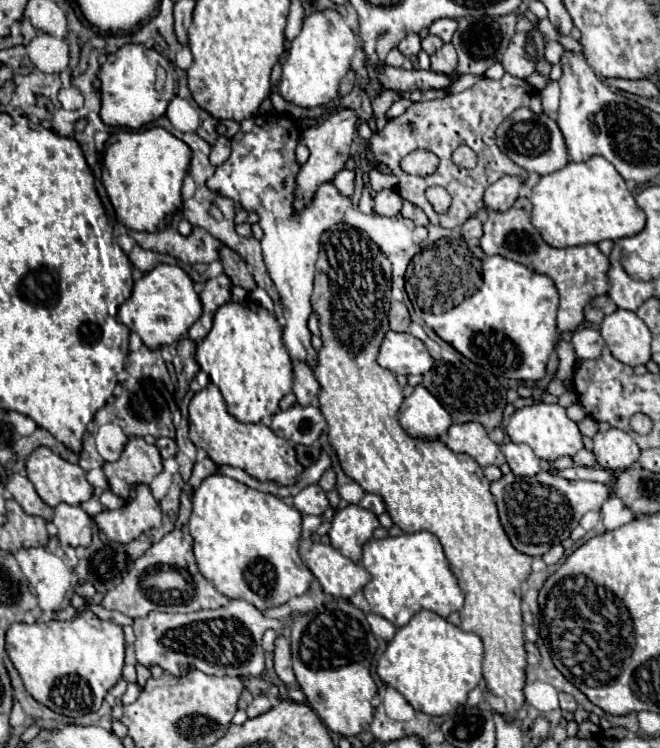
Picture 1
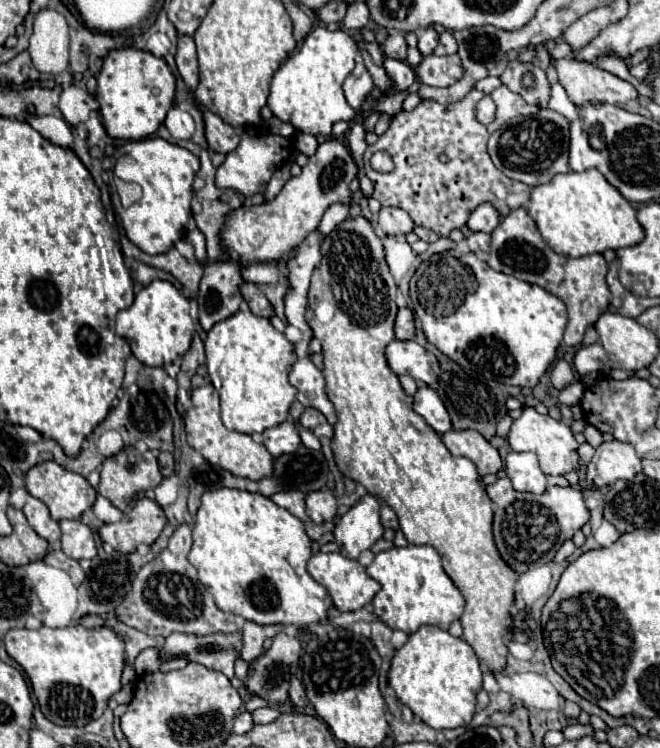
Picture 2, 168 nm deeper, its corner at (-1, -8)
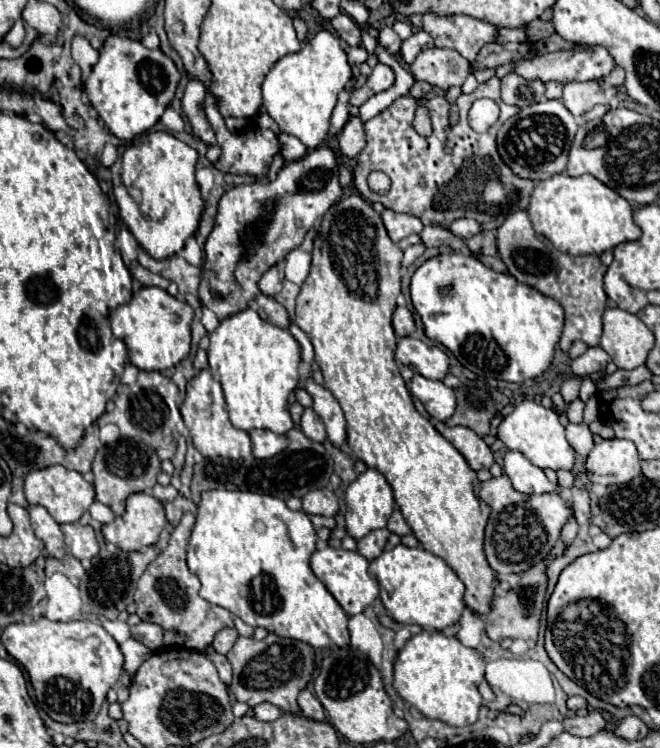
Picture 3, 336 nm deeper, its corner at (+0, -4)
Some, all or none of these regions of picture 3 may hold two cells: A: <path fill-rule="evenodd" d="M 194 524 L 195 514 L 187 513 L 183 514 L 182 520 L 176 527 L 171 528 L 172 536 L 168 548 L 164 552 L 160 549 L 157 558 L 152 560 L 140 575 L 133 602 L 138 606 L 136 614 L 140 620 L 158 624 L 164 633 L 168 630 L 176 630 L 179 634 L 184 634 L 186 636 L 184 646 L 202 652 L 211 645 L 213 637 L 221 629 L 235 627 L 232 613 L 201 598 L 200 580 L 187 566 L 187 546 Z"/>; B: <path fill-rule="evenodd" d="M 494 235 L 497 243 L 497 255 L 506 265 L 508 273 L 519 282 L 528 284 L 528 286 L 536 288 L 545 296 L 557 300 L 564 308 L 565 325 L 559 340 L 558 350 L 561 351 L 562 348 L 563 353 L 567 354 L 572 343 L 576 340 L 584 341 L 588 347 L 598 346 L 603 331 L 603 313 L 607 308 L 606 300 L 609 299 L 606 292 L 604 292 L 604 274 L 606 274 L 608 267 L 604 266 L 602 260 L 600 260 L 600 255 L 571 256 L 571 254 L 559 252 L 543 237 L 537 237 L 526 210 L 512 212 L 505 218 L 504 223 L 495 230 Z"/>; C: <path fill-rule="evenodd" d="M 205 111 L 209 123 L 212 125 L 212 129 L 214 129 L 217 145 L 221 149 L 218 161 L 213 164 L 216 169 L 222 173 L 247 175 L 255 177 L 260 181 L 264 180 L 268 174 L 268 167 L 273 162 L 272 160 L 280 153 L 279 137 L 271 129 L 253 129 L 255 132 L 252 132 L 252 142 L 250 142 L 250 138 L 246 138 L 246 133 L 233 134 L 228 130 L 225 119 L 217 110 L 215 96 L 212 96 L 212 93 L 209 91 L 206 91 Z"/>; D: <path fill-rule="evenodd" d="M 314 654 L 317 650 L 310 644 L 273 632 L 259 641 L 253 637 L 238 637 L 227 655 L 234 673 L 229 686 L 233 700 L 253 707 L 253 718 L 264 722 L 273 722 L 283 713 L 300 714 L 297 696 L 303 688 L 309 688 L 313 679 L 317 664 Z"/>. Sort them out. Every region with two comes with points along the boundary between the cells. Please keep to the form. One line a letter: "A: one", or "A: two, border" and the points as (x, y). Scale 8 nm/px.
A: one
B: one
C: one
D: two, border (253, 707), (257, 703), (268, 701), (276, 705), (283, 712)

